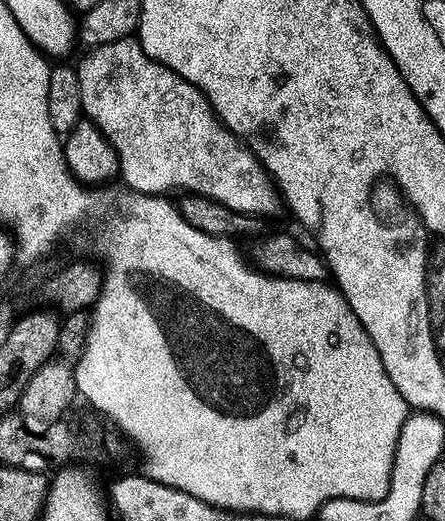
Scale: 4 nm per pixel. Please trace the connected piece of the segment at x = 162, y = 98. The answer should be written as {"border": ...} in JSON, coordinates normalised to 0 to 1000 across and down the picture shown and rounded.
{"border":[[[292,71],[288,75],[270,75],[267,79],[249,79],[240,86],[222,86],[193,96],[189,102],[193,106],[184,109],[182,123],[173,121],[169,129],[178,152],[178,179],[184,186],[187,221],[198,234],[213,238],[236,257],[240,271],[249,271],[249,278],[267,301],[267,317],[272,319],[270,342],[274,345],[281,344],[283,355],[292,359],[283,361],[292,369],[319,374],[371,374],[382,370],[380,367],[431,370],[492,386],[501,393],[510,393],[510,401],[521,405],[542,405],[551,413],[580,417],[607,417],[604,413],[618,411],[622,403],[634,403],[636,384],[622,365],[622,353],[607,344],[602,328],[587,319],[587,311],[573,303],[548,273],[535,267],[521,251],[512,251],[506,246],[506,238],[479,219],[479,205],[461,190],[458,179],[438,163],[422,159],[411,148],[402,148],[402,140],[375,132],[366,121],[348,117],[342,109],[328,106],[326,96],[306,73]]]}

